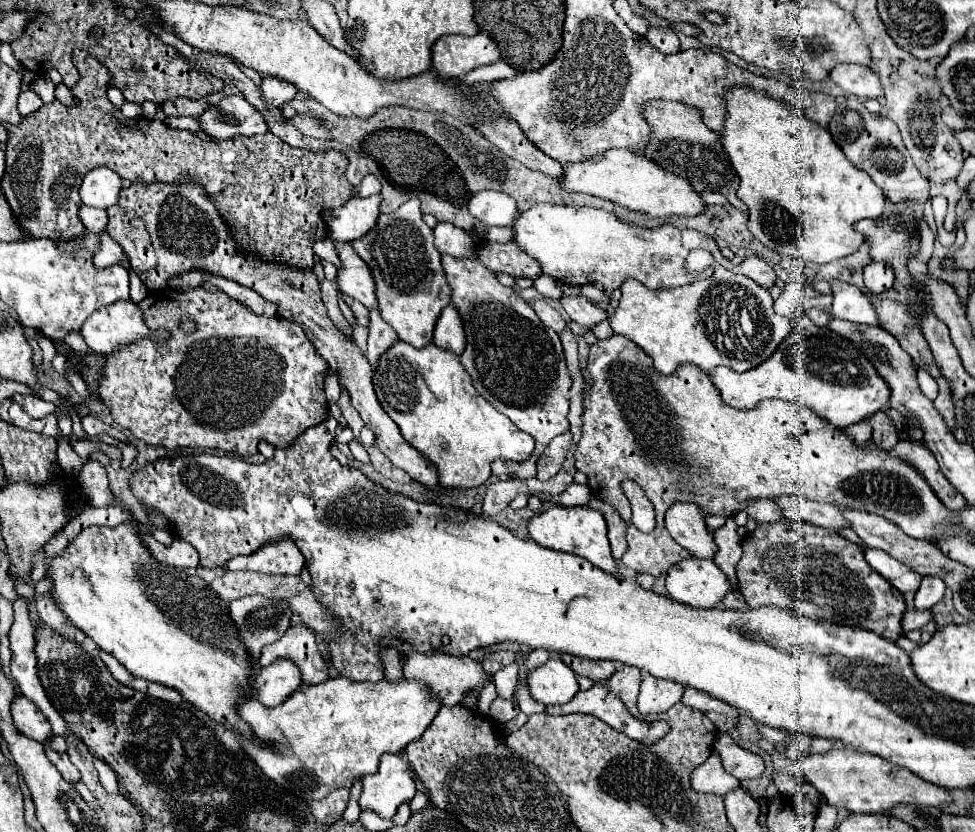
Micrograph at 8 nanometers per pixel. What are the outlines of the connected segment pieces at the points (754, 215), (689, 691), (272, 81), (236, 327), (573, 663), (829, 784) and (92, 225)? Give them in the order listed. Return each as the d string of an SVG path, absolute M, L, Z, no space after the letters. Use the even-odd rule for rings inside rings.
M745 87L729 89L725 101L727 119L721 143L741 179L737 195L749 207L749 231L769 249L813 263L831 263L857 253L865 237L855 231L853 225L861 219L873 219L877 223L885 219L885 191L879 189L867 173L855 169L851 161L843 157L843 151L835 145L835 141L831 141L827 129L807 121L793 107Z
M685 687L685 693L683 693L683 699L681 699L685 705L689 707L695 707L699 711L703 711L719 731L731 731L737 727L739 723L739 711L719 699L713 699L711 695L703 693L703 691L697 691L693 687Z
M263 77L261 89L263 89L263 93L265 93L265 99L267 99L271 105L275 105L275 107L287 105L287 103L289 103L291 99L295 99L297 93L299 93L299 89L297 89L293 83L285 81L285 79L281 79L281 77Z
M165 287L151 291L139 307L145 313L147 327L151 331L165 329L169 337L161 345L157 345L153 337L145 337L135 345L109 353L99 385L99 395L109 407L115 423L131 431L137 439L169 449L209 447L245 457L257 453L259 441L267 441L277 449L287 449L301 433L327 417L329 405L323 391L327 363L297 323L283 317L267 319L227 297L227 293L205 287L189 291ZM185 313L197 323L197 331L191 335L179 331L179 317Z
M559 655L559 659L569 665L577 675L589 677L595 683L609 679L615 673L615 661L591 661L591 659L579 659L575 655Z
M851 747L831 749L823 755L807 755L791 759L787 753L771 753L773 771L787 775L803 775L833 807L845 807L851 813L885 813L897 805L919 805L919 807L937 807L943 809L951 803L951 793L943 787L937 787L921 777L913 775L907 769L889 765L877 755L855 751Z
M81 205L79 217L81 217L85 229L89 229L93 233L99 233L99 231L103 231L107 227L107 213L103 209L95 209L95 207Z

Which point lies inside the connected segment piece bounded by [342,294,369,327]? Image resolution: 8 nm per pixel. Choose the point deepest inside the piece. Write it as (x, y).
(361, 313)

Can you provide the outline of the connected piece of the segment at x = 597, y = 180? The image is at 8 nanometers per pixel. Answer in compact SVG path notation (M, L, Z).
M611 149L593 161L585 159L581 163L565 165L565 173L561 179L565 189L575 193L587 193L601 199L611 199L623 207L643 211L653 217L669 217L669 215L699 215L707 209L701 193L697 193L691 181L659 167L655 161L645 155L637 155L627 149Z

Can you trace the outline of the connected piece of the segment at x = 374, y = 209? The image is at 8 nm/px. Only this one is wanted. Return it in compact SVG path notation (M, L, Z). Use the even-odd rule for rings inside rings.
M355 195L345 205L323 211L323 219L327 223L331 239L337 243L361 239L367 231L375 227L379 217L379 203L381 195L371 195L367 199Z

